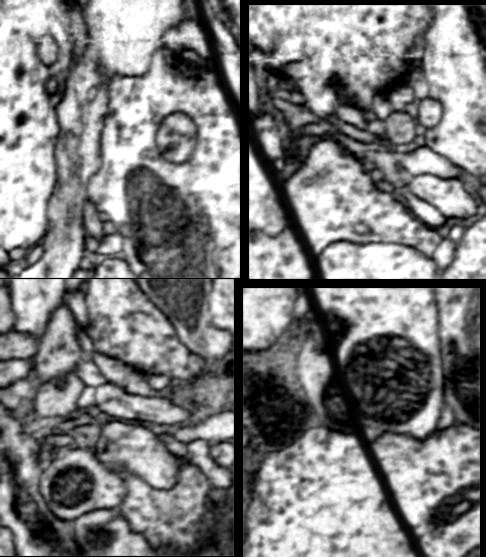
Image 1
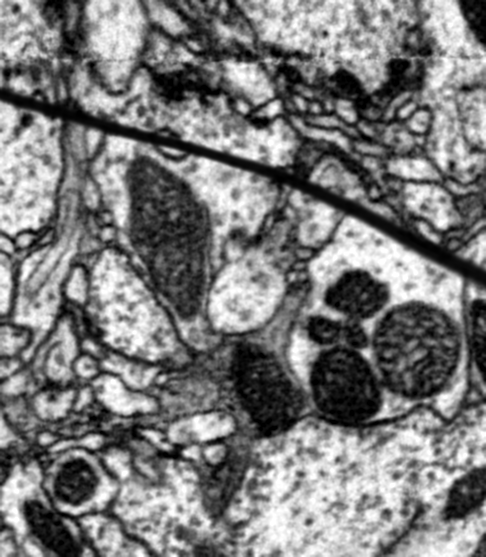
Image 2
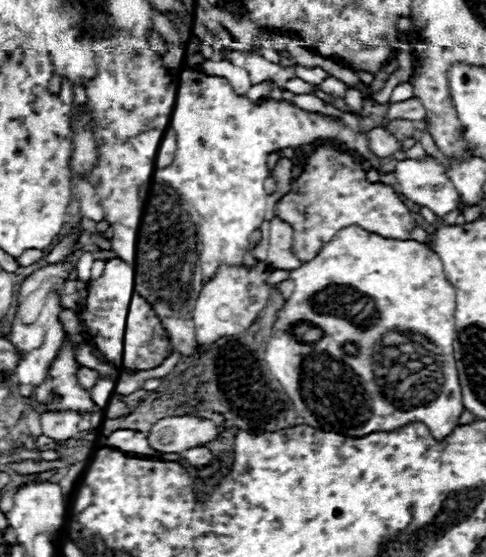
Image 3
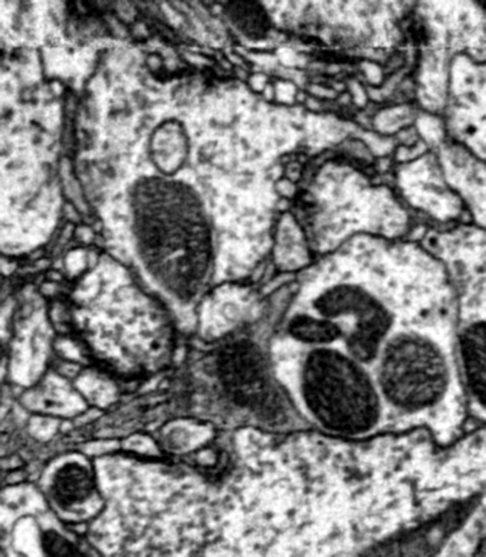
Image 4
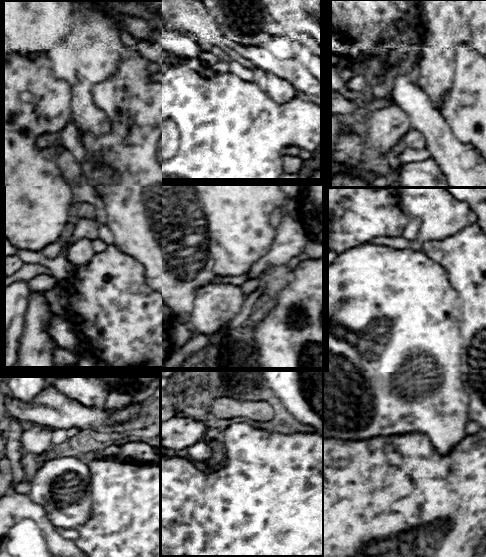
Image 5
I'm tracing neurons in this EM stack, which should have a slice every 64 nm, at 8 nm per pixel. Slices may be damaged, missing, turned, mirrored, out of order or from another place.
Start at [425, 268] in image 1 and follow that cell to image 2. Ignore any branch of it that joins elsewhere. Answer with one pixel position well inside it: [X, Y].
[382, 329]

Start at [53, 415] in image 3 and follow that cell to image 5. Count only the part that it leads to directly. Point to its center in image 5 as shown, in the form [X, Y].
[37, 440]

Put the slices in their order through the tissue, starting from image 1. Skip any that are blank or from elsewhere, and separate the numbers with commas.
1, 2, 3, 4, 5

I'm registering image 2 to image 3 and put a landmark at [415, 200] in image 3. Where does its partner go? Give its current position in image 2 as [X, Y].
[412, 221]

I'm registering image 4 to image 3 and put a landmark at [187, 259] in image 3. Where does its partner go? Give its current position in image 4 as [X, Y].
[196, 261]

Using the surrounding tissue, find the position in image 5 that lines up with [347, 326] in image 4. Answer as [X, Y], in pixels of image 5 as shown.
[351, 329]

